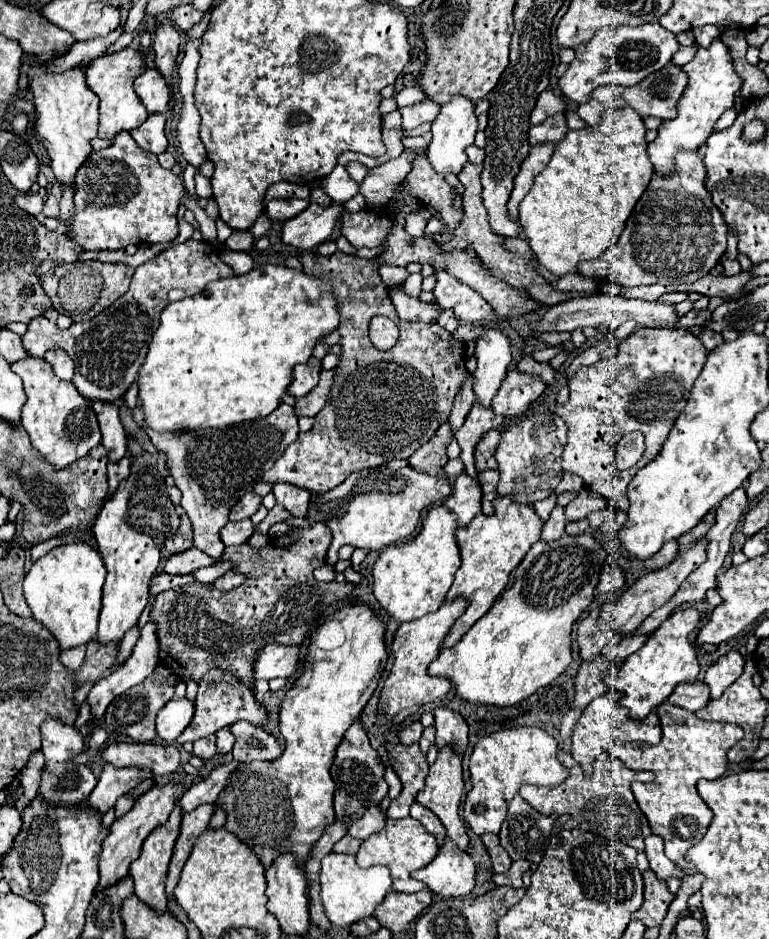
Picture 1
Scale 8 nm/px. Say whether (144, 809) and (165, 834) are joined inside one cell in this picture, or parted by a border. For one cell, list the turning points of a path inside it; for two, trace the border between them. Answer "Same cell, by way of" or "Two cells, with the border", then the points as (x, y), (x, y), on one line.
Two cells, with the border (129, 876), (130, 865), (140, 857), (144, 839), (156, 827), (168, 821), (170, 813), (174, 810), (174, 805), (180, 800)

